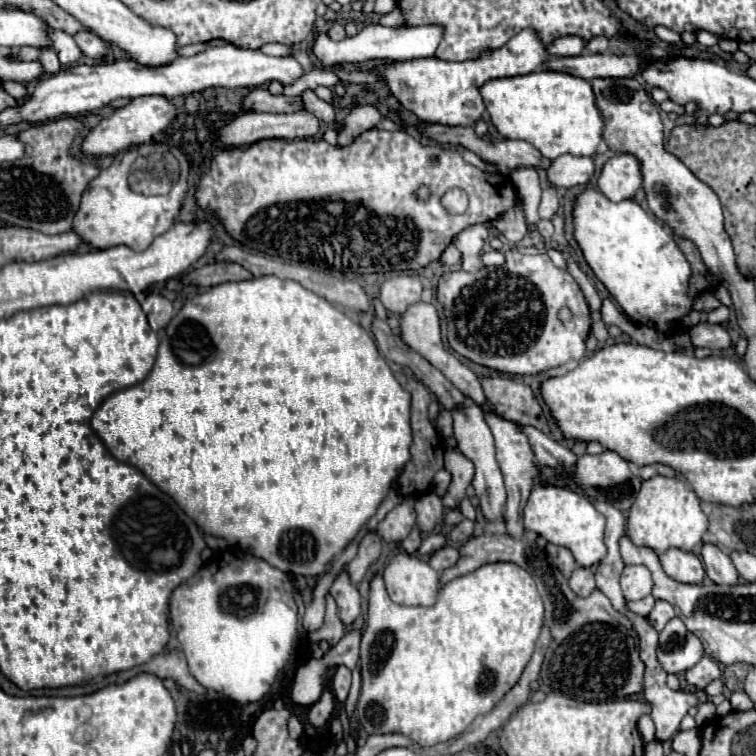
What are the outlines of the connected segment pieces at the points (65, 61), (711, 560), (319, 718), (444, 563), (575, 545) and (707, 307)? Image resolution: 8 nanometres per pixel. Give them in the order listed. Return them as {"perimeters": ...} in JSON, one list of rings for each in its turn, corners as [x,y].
{"perimeters":[[[[49,28],[49,40],[53,42],[53,50],[57,52],[59,62],[63,66],[73,66],[73,64],[77,64],[83,58],[83,54],[81,54],[79,46],[75,44],[73,36],[69,36],[67,32]]],[[[701,544],[695,554],[701,556],[703,566],[707,576],[721,586],[735,586],[739,584],[739,572],[733,566],[731,558],[727,554],[723,554],[719,548],[715,548],[713,544]]],[[[325,690],[323,696],[311,706],[311,710],[309,710],[309,722],[315,728],[323,728],[325,722],[329,720],[329,716],[331,716],[331,712],[333,712],[333,706],[335,706],[333,694],[331,694],[331,690]]],[[[443,546],[443,548],[439,548],[437,552],[431,554],[429,564],[431,564],[431,568],[435,568],[437,572],[441,572],[443,568],[449,568],[451,564],[455,564],[457,558],[459,558],[457,548],[453,548],[453,546]]],[[[551,484],[533,486],[527,506],[523,510],[523,516],[525,516],[525,530],[537,532],[539,536],[543,536],[551,544],[559,544],[559,546],[569,548],[573,552],[577,564],[581,564],[585,568],[593,568],[607,554],[607,548],[603,544],[605,516],[599,514],[587,502],[587,498],[579,496],[573,490],[557,488]]],[[[703,292],[703,294],[695,300],[693,308],[699,310],[699,312],[711,312],[711,310],[719,308],[719,300],[717,300],[711,292]]]]}

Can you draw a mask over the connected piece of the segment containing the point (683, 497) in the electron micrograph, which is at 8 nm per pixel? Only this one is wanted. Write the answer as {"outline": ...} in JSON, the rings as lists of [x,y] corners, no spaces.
{"outline":[[[653,476],[643,480],[641,492],[635,498],[627,518],[627,534],[631,536],[633,544],[649,546],[657,554],[665,552],[667,548],[683,548],[691,552],[697,544],[701,544],[701,536],[705,534],[707,526],[709,522],[699,506],[699,498],[681,476]]]}

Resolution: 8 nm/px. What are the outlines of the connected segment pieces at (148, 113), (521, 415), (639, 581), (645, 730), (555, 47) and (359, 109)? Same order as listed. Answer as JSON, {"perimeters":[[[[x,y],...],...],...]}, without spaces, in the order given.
{"perimeters":[[[[141,96],[141,98],[133,98],[127,106],[117,108],[113,114],[109,114],[107,118],[103,118],[83,140],[83,152],[89,156],[115,156],[121,150],[127,150],[131,146],[139,146],[149,142],[153,136],[165,132],[175,120],[177,120],[179,110],[171,104],[171,100],[167,100],[165,96]]],[[[479,376],[485,404],[481,408],[491,410],[505,420],[513,420],[521,426],[533,426],[545,434],[551,434],[543,410],[529,384],[509,376]]],[[[625,566],[621,574],[621,590],[625,600],[641,600],[653,588],[651,572],[645,566]]],[[[643,716],[643,718],[639,720],[639,732],[641,732],[641,736],[643,736],[645,742],[655,740],[655,724],[653,724],[651,716]]],[[[563,36],[551,42],[551,54],[555,56],[579,56],[587,48],[587,40],[579,36]]],[[[361,104],[351,108],[351,112],[345,116],[341,131],[338,135],[338,144],[347,146],[351,144],[359,134],[375,128],[383,120],[383,114],[373,104]]]]}

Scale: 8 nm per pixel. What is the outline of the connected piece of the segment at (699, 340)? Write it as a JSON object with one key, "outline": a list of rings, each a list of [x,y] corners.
{"outline":[[[699,322],[691,328],[693,346],[711,348],[711,350],[727,350],[731,346],[731,336],[721,324],[707,324]]]}

